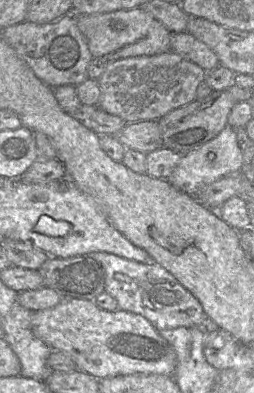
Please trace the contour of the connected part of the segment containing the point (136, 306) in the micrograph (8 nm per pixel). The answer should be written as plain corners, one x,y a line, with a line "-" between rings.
91,252
86,255
94,258
104,268
105,292
117,300
119,306
118,310
124,310
142,315
158,331
163,329
175,329
178,327
197,328
197,326
206,318
210,318
205,313
199,300
161,265
157,263
144,264
106,252

